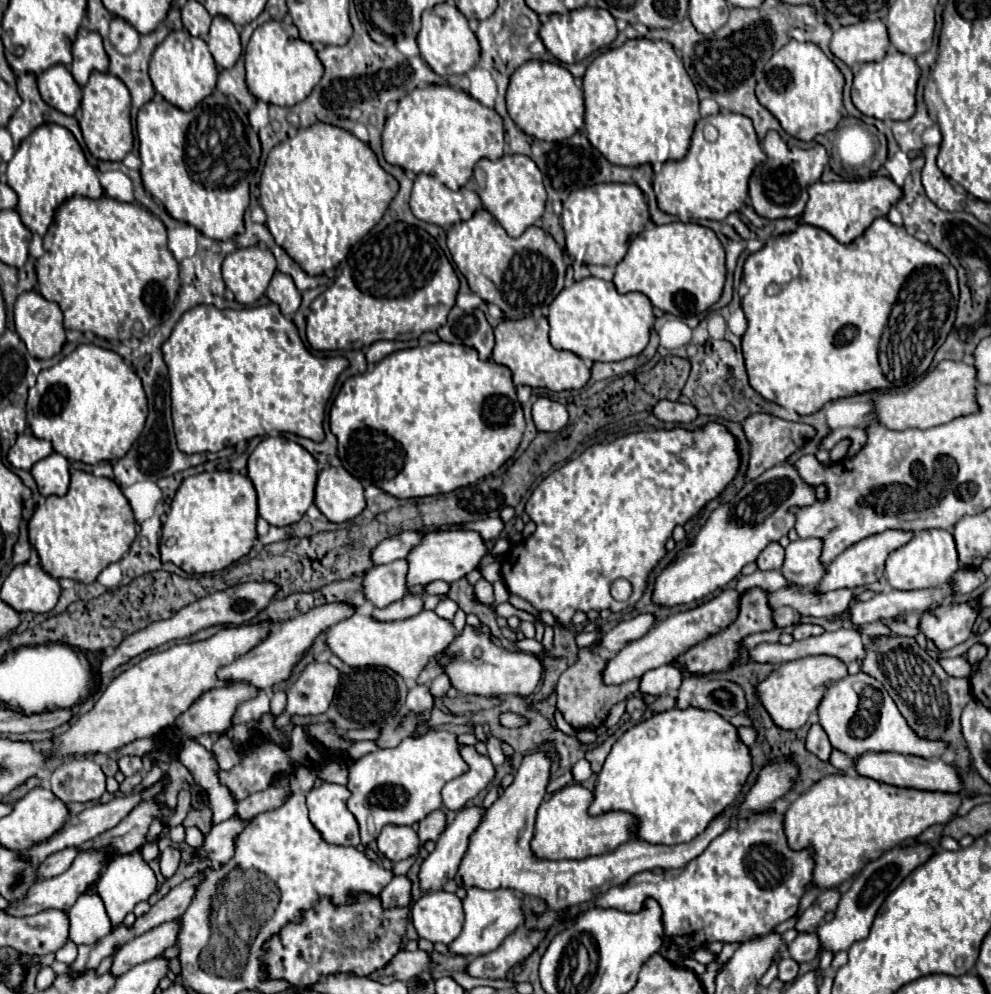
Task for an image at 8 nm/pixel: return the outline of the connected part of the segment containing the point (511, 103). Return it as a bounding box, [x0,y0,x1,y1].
[506,60,584,142]

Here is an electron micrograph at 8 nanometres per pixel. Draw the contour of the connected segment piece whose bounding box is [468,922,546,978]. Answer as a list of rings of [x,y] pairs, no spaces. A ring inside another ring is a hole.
[[[528,922],[526,926],[518,928],[512,936],[508,936],[498,950],[478,956],[470,964],[468,974],[474,978],[504,978],[506,972],[514,964],[524,960],[538,946],[538,942],[544,936],[546,936],[546,932],[530,930],[530,922]]]

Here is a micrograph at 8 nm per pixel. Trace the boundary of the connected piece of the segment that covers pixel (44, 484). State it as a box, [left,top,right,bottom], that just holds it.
[32,452,70,496]

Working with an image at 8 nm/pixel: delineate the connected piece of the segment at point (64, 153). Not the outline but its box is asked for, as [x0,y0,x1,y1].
[6,124,104,236]

